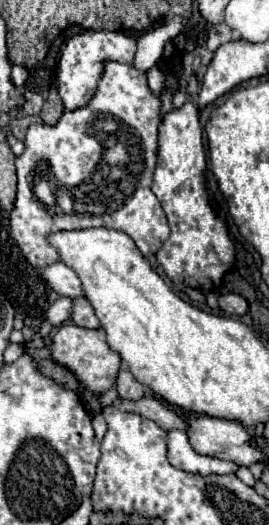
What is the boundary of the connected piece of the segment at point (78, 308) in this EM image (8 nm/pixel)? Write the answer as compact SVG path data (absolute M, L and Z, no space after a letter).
M74 298L72 322L82 326L82 328L98 328L100 326L100 322L98 322L98 318L96 318L96 314L86 298Z

